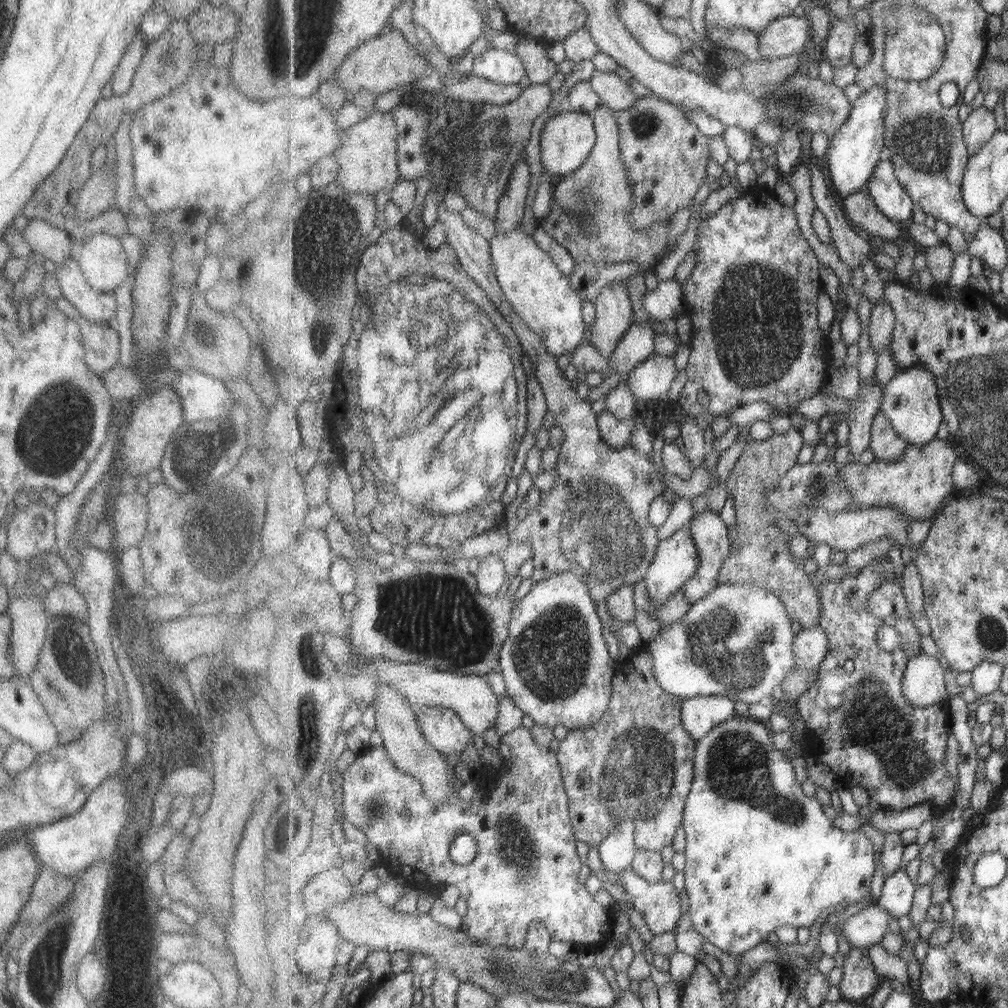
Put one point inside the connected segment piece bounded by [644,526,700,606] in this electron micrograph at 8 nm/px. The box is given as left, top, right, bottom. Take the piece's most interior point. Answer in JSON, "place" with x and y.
{"place":[677,560]}

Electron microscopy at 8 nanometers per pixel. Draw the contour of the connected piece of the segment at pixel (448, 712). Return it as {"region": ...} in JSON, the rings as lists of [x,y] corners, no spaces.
{"region":[[[427,707],[418,712],[418,720],[424,737],[444,755],[457,757],[473,740],[474,731],[451,708]]]}

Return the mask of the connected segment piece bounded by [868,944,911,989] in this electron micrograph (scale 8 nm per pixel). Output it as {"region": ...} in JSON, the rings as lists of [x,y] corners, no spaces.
{"region":[[[874,944],[868,948],[871,960],[875,963],[880,977],[889,979],[901,988],[908,989],[909,972],[907,960],[902,960],[897,954],[891,954],[882,944]]]}

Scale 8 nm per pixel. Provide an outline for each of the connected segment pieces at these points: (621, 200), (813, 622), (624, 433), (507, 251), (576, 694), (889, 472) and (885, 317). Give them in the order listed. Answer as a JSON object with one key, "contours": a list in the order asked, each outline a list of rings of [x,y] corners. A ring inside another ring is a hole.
{"contours":[[[[601,103],[592,113],[598,133],[594,150],[581,169],[573,174],[565,175],[565,180],[555,186],[555,202],[559,208],[567,212],[573,212],[575,206],[577,208],[581,206],[579,210],[583,209],[585,214],[590,214],[590,222],[587,224],[594,224],[595,237],[599,239],[601,247],[606,250],[604,256],[608,260],[607,264],[615,265],[625,262],[638,264],[638,271],[625,281],[635,308],[634,324],[645,324],[651,319],[651,315],[643,306],[643,299],[648,292],[645,272],[655,268],[656,258],[667,247],[670,222],[657,222],[651,230],[635,230],[629,220],[629,213],[635,205],[634,191],[631,190],[630,175],[627,174],[626,163],[622,158],[620,128],[616,112],[617,110]]],[[[791,427],[785,434],[773,434],[763,441],[753,441],[746,444],[738,461],[726,479],[726,490],[734,500],[734,510],[736,511],[736,522],[729,527],[730,539],[733,542],[730,556],[726,558],[720,570],[718,584],[750,584],[751,586],[761,586],[767,590],[774,591],[782,601],[786,603],[790,617],[798,622],[802,629],[811,629],[818,626],[823,612],[823,605],[820,599],[818,587],[813,586],[809,574],[803,570],[802,561],[797,560],[791,553],[791,535],[787,530],[781,530],[777,526],[777,521],[773,515],[773,510],[768,506],[766,494],[777,486],[790,470],[797,464],[799,452],[805,446],[801,429]]],[[[604,410],[598,415],[603,441],[615,449],[631,446],[631,435],[637,423],[638,414],[629,418],[617,418],[612,412]]],[[[520,228],[509,233],[496,233],[490,246],[497,278],[507,302],[541,338],[546,350],[558,357],[585,342],[585,301],[571,286],[570,277],[558,267],[558,263],[553,262],[553,257],[539,247],[534,234],[529,236]]],[[[565,572],[554,574],[547,580],[534,583],[531,586],[529,593],[523,597],[519,602],[513,606],[511,617],[511,636],[507,638],[507,642],[503,646],[499,659],[501,668],[500,671],[505,675],[505,683],[507,683],[507,695],[513,699],[515,705],[523,710],[523,713],[530,717],[535,724],[540,724],[542,727],[555,728],[555,726],[565,726],[570,729],[585,729],[588,726],[593,726],[602,721],[603,716],[609,708],[611,702],[611,684],[613,684],[613,677],[618,673],[620,667],[619,662],[613,665],[613,658],[607,650],[607,638],[605,636],[606,628],[601,624],[601,618],[597,616],[597,603],[590,594],[589,585],[575,572]]],[[[951,438],[936,439],[925,446],[910,445],[897,462],[876,459],[867,465],[850,458],[840,469],[840,475],[852,490],[851,508],[895,507],[912,520],[936,516],[956,490],[954,468],[959,458],[963,458],[963,454],[959,454],[959,450],[950,443]]],[[[882,296],[880,300],[874,304],[873,311],[870,316],[868,331],[872,340],[872,346],[879,352],[880,348],[889,347],[890,341],[894,337],[896,327],[896,314],[891,304],[887,304],[887,300]]]]}

